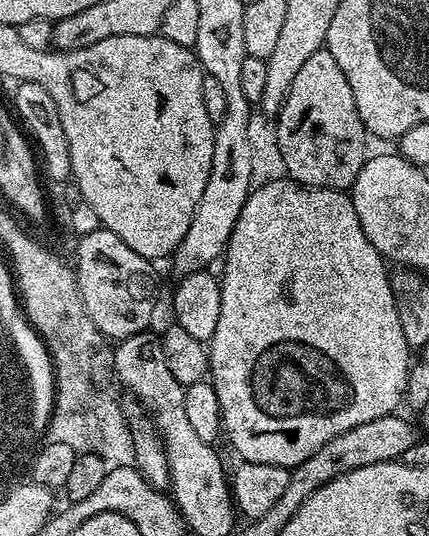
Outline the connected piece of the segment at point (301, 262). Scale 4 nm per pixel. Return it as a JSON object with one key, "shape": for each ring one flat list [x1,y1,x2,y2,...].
{"shape":[[287,177,272,179,261,187,260,184,253,186,246,205,242,205,242,213,238,213,234,233,230,233,228,238,223,263,224,275,219,276,222,313,218,313,218,329,214,329,214,337,208,347,208,369,212,387,218,393,223,434,226,439,228,435,233,449,240,454,243,462,282,465,289,469,297,467,306,461,306,457,310,457,310,453,318,453,330,437,338,437,338,433,346,433,346,429,354,429,354,425,374,421,374,417,393,414,399,408,396,406,405,402,410,348,406,337,402,337,402,321,398,317,386,260,366,239,354,211,351,194,325,187,305,187,303,183,295,183]]}

